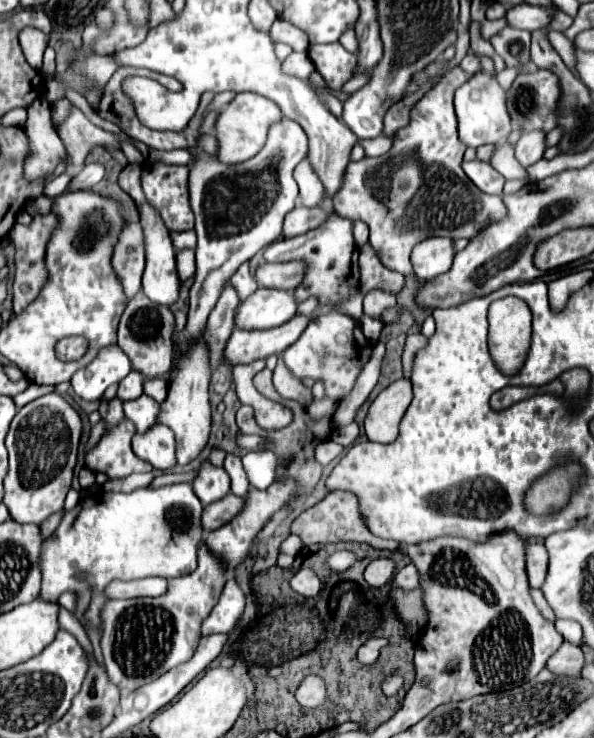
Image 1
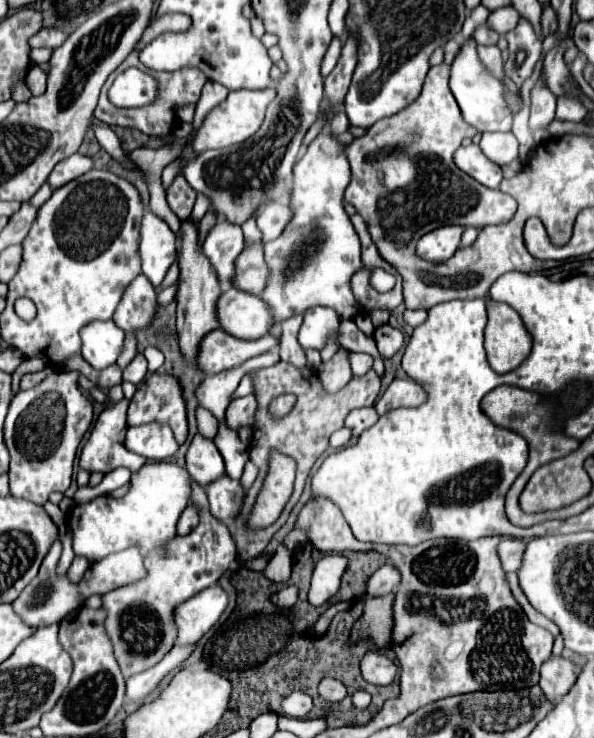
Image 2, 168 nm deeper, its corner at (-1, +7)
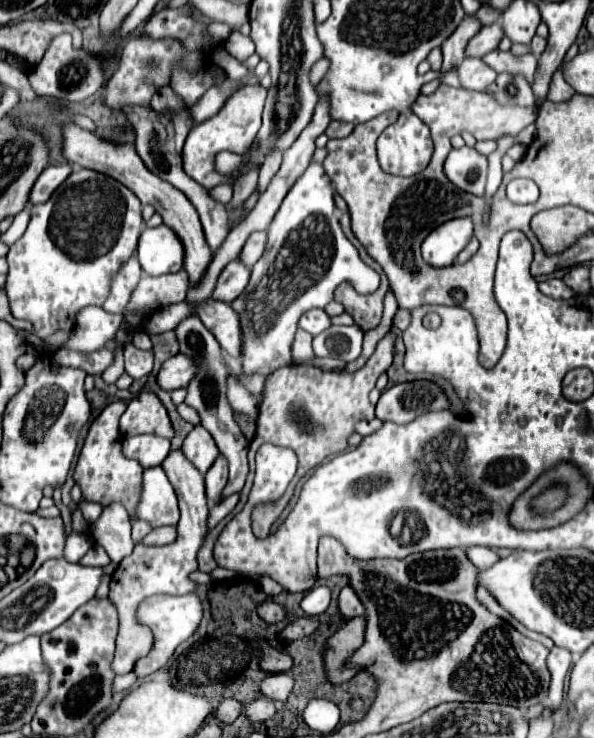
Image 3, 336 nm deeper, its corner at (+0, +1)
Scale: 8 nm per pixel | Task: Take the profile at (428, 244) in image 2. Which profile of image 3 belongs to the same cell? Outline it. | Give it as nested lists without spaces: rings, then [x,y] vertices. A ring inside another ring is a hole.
[[[472,218],[450,220],[440,228],[434,228],[422,242],[422,258],[430,266],[450,266],[460,250],[472,238]]]

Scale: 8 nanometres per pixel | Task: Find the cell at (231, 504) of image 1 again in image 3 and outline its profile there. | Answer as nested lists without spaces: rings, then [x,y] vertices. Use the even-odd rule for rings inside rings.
[[[162,526],[162,528],[154,528],[142,542],[150,546],[164,546],[164,544],[172,544],[176,536],[178,536],[176,526]]]

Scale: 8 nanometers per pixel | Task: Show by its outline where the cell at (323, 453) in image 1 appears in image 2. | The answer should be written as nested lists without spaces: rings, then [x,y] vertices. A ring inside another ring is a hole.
[[[341,428],[341,430],[337,430],[337,432],[331,436],[331,448],[341,448],[341,446],[345,446],[349,440],[351,440],[351,432],[349,432],[347,428]]]

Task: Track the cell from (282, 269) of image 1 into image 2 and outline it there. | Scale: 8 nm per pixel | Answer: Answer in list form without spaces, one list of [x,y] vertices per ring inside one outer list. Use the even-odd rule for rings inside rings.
[[[245,242],[243,254],[235,260],[235,288],[259,296],[267,282],[267,264],[263,260],[261,242]]]

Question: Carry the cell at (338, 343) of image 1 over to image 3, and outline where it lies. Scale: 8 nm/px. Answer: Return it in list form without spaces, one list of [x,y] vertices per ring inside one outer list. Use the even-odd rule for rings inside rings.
[[[308,310],[302,318],[300,318],[300,322],[298,322],[298,326],[302,328],[302,330],[306,330],[306,332],[310,332],[312,336],[318,336],[320,332],[324,332],[326,328],[330,328],[330,316],[324,312],[324,310]]]

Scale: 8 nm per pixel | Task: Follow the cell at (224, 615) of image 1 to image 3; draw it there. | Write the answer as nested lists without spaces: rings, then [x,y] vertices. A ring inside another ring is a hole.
[[[198,594],[152,596],[150,600],[144,600],[142,608],[138,608],[138,618],[142,620],[142,624],[152,628],[152,632],[156,636],[156,644],[154,644],[154,652],[150,652],[150,656],[138,660],[138,664],[134,666],[134,674],[138,678],[142,678],[142,676],[150,676],[152,672],[160,670],[174,656],[174,650],[198,630],[202,616],[204,616],[204,606],[202,606],[202,600],[198,598]]]

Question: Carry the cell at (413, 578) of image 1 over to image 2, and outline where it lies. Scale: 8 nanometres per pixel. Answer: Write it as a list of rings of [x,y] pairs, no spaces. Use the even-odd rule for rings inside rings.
[[[385,564],[381,566],[377,572],[373,572],[365,584],[365,598],[373,598],[373,596],[385,596],[391,594],[395,590],[399,582],[399,572],[393,570],[393,566]]]

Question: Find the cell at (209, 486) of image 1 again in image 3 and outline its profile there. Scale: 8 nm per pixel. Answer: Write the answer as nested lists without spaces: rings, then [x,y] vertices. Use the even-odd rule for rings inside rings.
[[[194,426],[192,432],[186,436],[182,454],[198,468],[200,474],[206,474],[210,466],[216,462],[216,458],[220,456],[212,436],[202,426]]]

